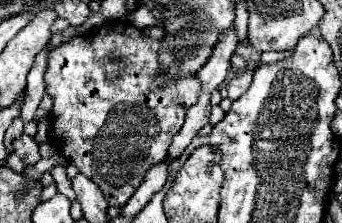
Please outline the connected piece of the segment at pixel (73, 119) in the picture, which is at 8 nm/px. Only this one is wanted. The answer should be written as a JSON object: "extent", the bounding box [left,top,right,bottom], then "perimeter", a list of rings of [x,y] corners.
{"extent":[46,20,198,206],"perimeter":[[[110,20],[106,24],[102,24],[100,28],[88,32],[86,36],[80,36],[80,38],[74,38],[58,48],[54,48],[48,56],[48,70],[46,70],[46,92],[52,96],[52,112],[50,112],[50,118],[52,118],[52,140],[54,140],[54,146],[60,148],[60,152],[84,174],[88,176],[94,184],[100,186],[100,190],[104,192],[106,200],[110,206],[124,206],[130,196],[138,190],[138,186],[142,184],[146,172],[160,164],[164,158],[166,158],[166,150],[172,142],[172,136],[182,128],[184,124],[184,116],[186,116],[186,110],[198,100],[198,78],[196,76],[188,76],[184,80],[178,80],[176,84],[170,82],[166,88],[156,88],[154,86],[154,78],[158,74],[158,48],[160,48],[160,40],[150,40],[146,36],[142,36],[138,32],[138,28],[134,28],[130,22],[120,22],[120,20]]]}

